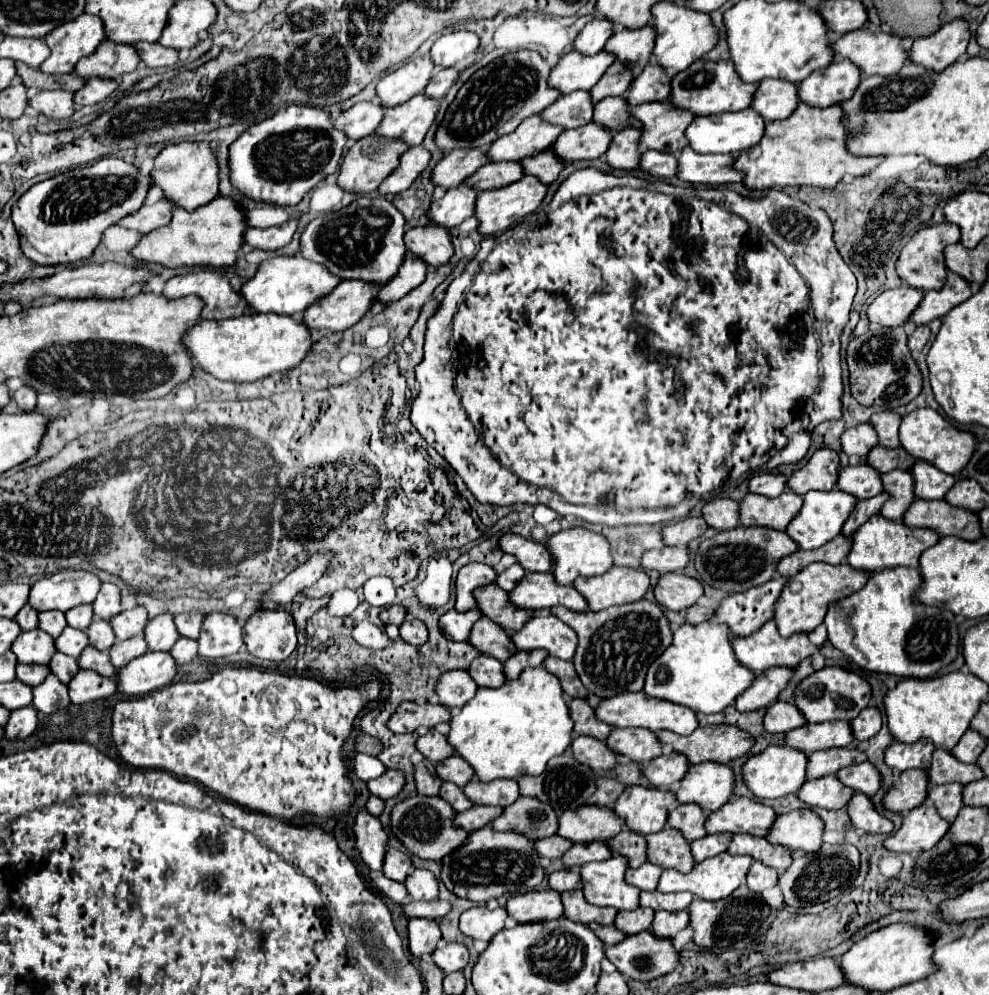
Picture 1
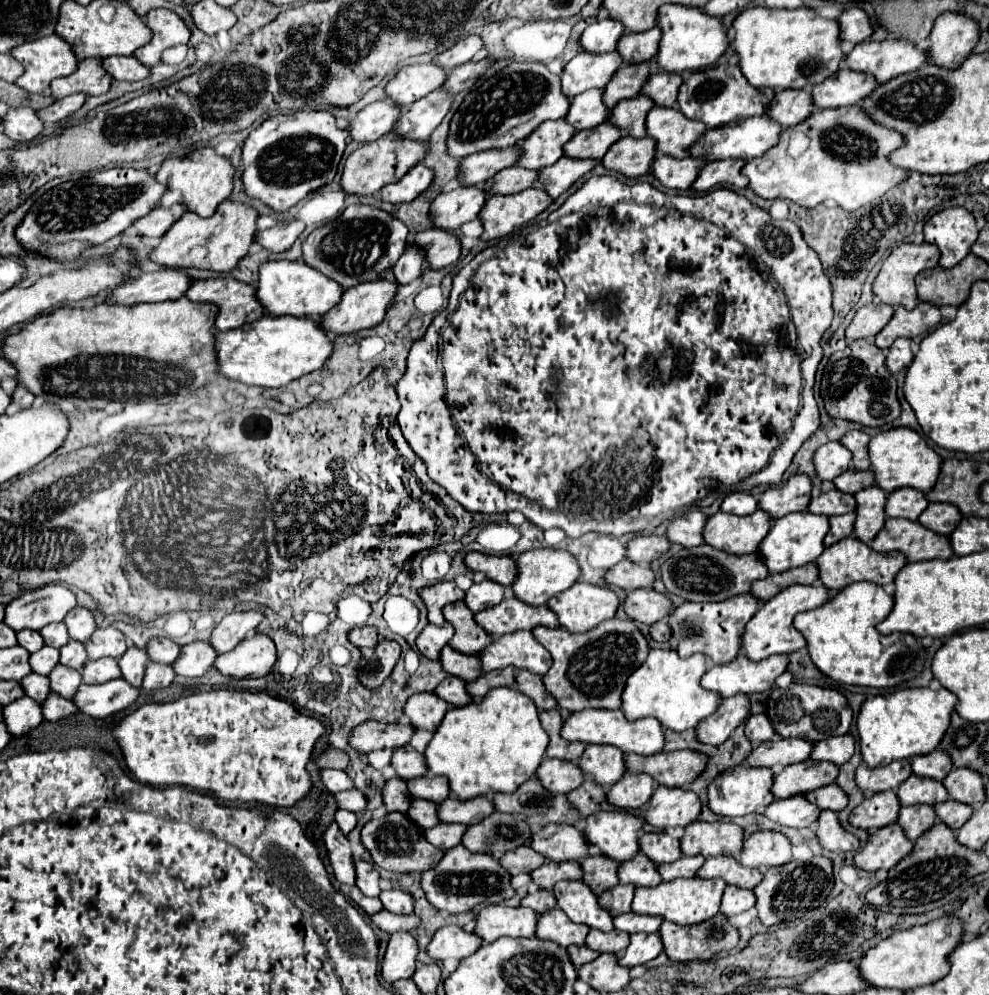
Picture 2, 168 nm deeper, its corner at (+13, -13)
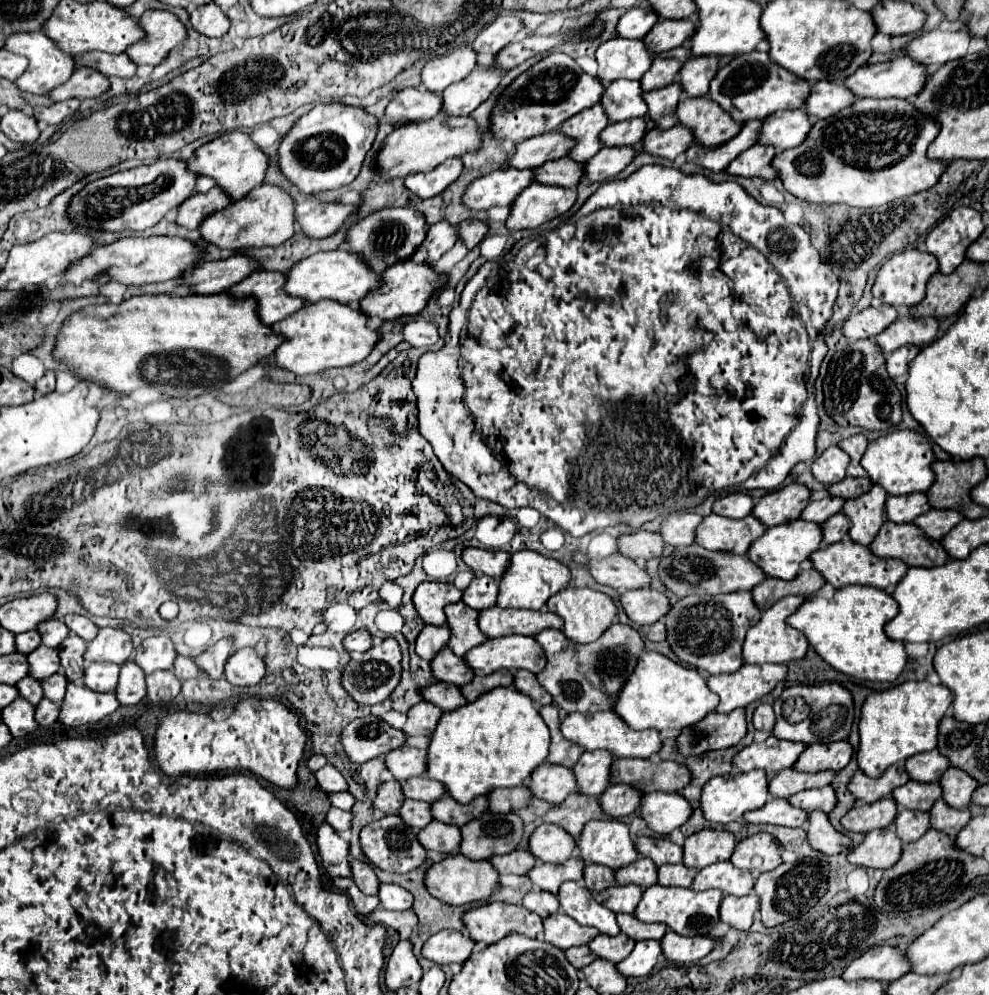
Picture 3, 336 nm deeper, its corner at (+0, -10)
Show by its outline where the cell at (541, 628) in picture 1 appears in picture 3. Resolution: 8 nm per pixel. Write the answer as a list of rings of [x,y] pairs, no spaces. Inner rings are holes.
[[[523,635],[487,639],[473,647],[463,659],[475,673],[483,675],[495,673],[497,669],[527,669],[531,673],[539,673],[547,663],[539,643],[535,643],[533,637]]]

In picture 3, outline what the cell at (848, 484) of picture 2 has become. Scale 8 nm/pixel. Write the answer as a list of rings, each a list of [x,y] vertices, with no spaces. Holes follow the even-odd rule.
[[[845,477],[843,481],[829,485],[827,491],[831,497],[843,497],[843,499],[851,499],[851,497],[859,497],[863,493],[867,493],[873,487],[873,483],[869,479],[853,479],[853,477]]]

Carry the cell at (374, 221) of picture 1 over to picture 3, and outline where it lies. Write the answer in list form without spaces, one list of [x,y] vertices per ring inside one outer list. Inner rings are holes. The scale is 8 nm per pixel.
[[[393,207],[393,209],[381,209],[365,217],[363,221],[355,223],[347,231],[347,243],[349,243],[351,253],[361,253],[367,261],[371,261],[375,271],[383,273],[393,263],[409,259],[417,251],[417,247],[423,243],[425,235],[427,235],[427,223],[419,211]]]

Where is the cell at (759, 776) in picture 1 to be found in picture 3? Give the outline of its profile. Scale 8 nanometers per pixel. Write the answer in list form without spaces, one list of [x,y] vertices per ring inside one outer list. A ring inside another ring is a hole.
[[[749,771],[749,773],[731,773],[731,775],[721,775],[713,777],[703,785],[699,807],[703,811],[703,817],[713,823],[729,823],[737,821],[743,813],[753,811],[763,807],[767,803],[767,775],[763,771]]]

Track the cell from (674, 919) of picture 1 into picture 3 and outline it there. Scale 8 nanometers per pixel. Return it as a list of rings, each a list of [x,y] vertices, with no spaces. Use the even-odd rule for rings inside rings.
[[[659,941],[637,943],[635,949],[631,951],[631,955],[627,959],[623,959],[621,963],[617,963],[615,967],[627,979],[629,977],[647,977],[651,973],[651,969],[655,967],[659,955],[661,955]]]

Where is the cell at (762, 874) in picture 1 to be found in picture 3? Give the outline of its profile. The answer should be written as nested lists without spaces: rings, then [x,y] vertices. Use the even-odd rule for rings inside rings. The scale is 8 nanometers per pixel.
[[[749,893],[743,897],[727,895],[721,899],[719,917],[723,923],[727,923],[731,927],[747,931],[751,927],[757,911],[759,911],[759,901],[755,899],[755,893]]]

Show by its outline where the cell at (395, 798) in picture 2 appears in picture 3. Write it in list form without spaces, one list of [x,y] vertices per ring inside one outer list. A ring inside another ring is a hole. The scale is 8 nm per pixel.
[[[391,779],[385,781],[377,787],[377,795],[373,799],[373,809],[383,811],[385,815],[395,815],[395,811],[399,811],[399,807],[403,805],[403,791],[401,791],[401,783]]]

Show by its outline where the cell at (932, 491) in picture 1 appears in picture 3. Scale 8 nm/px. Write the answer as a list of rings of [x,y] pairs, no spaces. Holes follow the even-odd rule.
[[[925,493],[901,495],[901,497],[887,497],[885,513],[887,519],[893,523],[911,523],[915,517],[927,513],[931,507],[927,503]]]

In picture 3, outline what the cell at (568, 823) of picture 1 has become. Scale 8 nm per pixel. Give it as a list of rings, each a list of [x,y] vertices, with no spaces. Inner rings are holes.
[[[539,825],[531,837],[527,851],[543,863],[563,863],[575,851],[575,841],[559,827]]]

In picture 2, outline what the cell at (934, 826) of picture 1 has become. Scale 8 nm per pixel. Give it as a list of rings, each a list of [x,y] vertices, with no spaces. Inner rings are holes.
[[[898,822],[888,824],[870,832],[870,840],[854,856],[854,864],[866,872],[876,872],[880,868],[892,868],[902,858],[910,854],[914,842],[904,834]]]

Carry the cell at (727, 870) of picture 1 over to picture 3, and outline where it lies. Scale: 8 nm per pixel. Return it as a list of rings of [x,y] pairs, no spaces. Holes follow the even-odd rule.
[[[651,885],[643,891],[643,897],[635,909],[635,917],[643,923],[665,923],[667,929],[683,935],[683,937],[695,937],[695,935],[707,935],[711,927],[719,923],[719,903],[723,899],[721,891],[703,891],[695,893],[691,889],[683,887],[659,887]]]

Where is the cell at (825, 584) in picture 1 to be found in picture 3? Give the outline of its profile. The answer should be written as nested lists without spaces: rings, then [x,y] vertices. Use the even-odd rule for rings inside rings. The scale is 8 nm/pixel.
[[[791,595],[791,597],[783,597],[779,603],[763,611],[761,621],[755,627],[751,627],[751,631],[747,631],[747,637],[743,643],[743,663],[763,665],[763,663],[789,663],[793,659],[803,659],[809,643],[803,633],[795,631],[793,627],[787,627],[787,621],[785,621],[803,601],[805,597]]]

